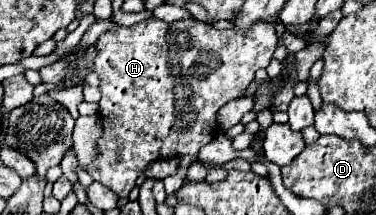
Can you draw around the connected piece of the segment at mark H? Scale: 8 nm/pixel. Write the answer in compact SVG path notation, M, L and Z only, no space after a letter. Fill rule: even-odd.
M148 19L132 27L112 29L100 35L98 43L100 55L94 63L94 69L100 77L102 99L98 105L104 133L98 139L98 157L92 167L88 167L88 173L94 177L94 181L100 181L102 185L108 185L114 193L118 193L118 197L128 197L128 193L136 185L138 175L150 161L162 157L178 157L178 151L182 151L180 155L198 155L198 149L214 139L212 129L216 133L218 109L224 103L240 97L252 83L254 73L268 67L278 45L278 37L270 23L256 23L256 27L250 27L248 31L236 31L236 27L216 29L192 19L174 23ZM172 89L178 91L182 97L170 99Z

